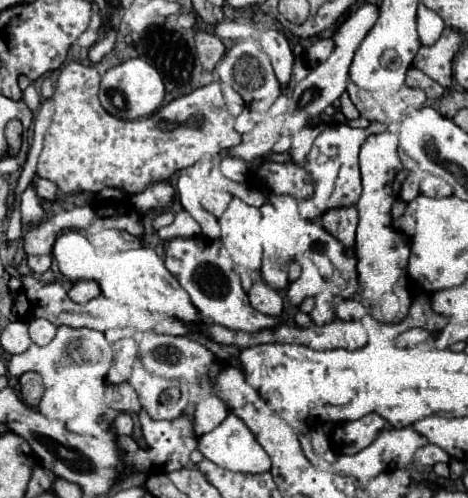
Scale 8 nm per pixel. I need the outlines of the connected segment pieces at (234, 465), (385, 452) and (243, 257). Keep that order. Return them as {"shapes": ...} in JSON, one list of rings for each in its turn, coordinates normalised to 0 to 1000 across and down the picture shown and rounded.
{"shapes":[[[[496,829],[462,861],[453,861],[449,869],[440,869],[423,882],[423,906],[444,926],[462,930],[466,938],[491,942],[491,946],[517,946],[517,950],[568,950],[568,946],[577,946],[577,918],[556,898],[556,890],[543,882],[538,865]]],[[[859,857],[859,861],[833,861],[833,865],[816,865],[816,873],[808,873],[808,882],[799,890],[791,890],[782,902],[774,902],[761,914],[731,914],[722,918],[722,926],[709,934],[714,946],[726,946],[735,954],[752,954],[769,966],[778,962],[795,962],[816,946],[838,946],[838,942],[863,942],[889,914],[889,906],[897,898],[910,894],[910,882],[902,882],[902,873],[893,873],[880,857]]],[[[500,396],[466,440],[474,456],[474,492],[487,500],[500,528],[526,544],[556,544],[560,536],[560,484],[547,472],[556,456],[556,420],[526,412]]]]}

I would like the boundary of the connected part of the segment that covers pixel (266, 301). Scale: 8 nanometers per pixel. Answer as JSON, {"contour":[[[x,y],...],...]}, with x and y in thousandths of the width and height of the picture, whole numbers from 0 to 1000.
{"contour":[[[543,568],[538,580],[530,584],[530,596],[534,596],[534,612],[564,633],[594,637],[603,629],[598,592],[585,580],[577,580],[568,568]]]}

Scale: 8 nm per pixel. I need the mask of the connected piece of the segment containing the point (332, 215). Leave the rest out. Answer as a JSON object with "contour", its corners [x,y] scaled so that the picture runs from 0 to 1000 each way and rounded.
{"contour":[[[756,412],[748,416],[709,416],[688,432],[692,460],[714,472],[722,484],[731,484],[739,496],[756,492],[761,480],[761,456],[765,456],[765,420]]]}

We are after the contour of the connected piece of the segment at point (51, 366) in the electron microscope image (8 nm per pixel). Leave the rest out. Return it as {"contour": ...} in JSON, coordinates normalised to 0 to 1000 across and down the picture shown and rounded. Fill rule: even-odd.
{"contour":[[[124,657],[120,677],[85,697],[85,693],[64,693],[51,709],[30,713],[21,721],[17,745],[26,757],[43,757],[43,745],[77,745],[85,749],[94,765],[94,797],[81,813],[90,833],[103,841],[120,845],[150,845],[171,833],[171,813],[162,805],[162,781],[179,769],[201,769],[201,781],[222,777],[226,749],[239,733],[239,713],[244,701],[226,685],[222,669],[201,665],[201,661],[154,661],[154,657]]]}

